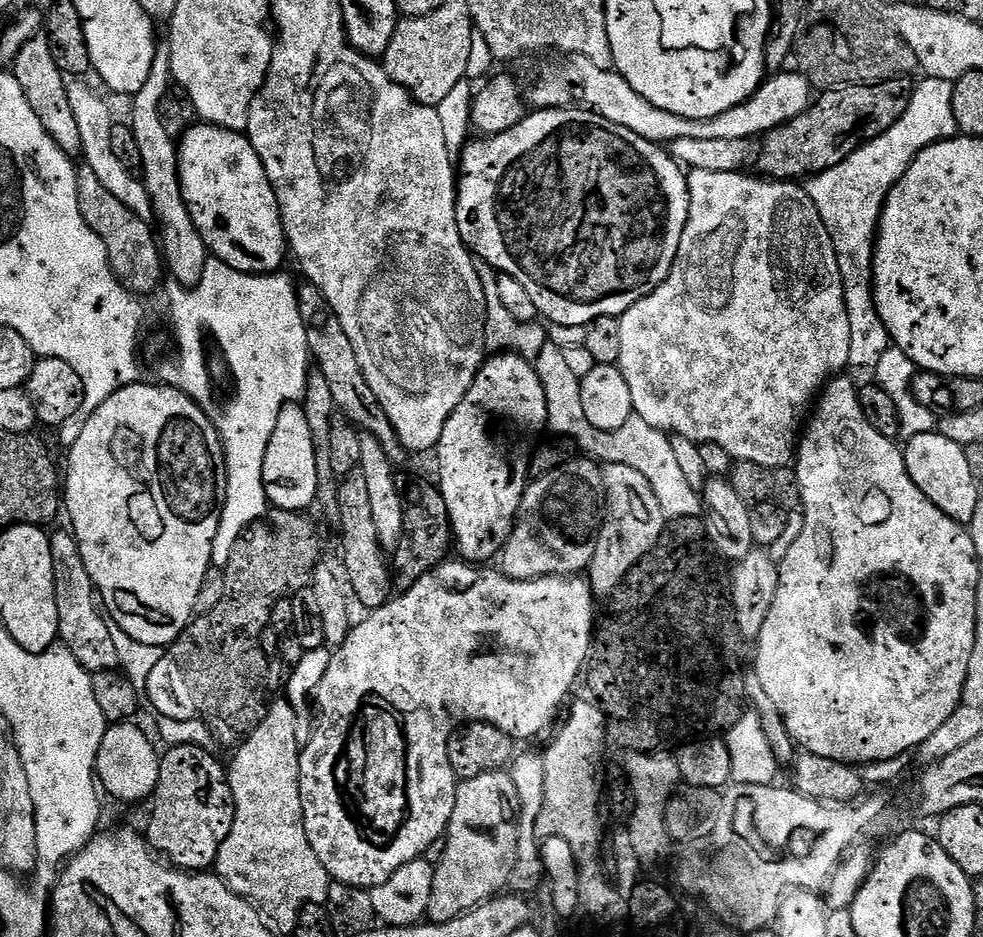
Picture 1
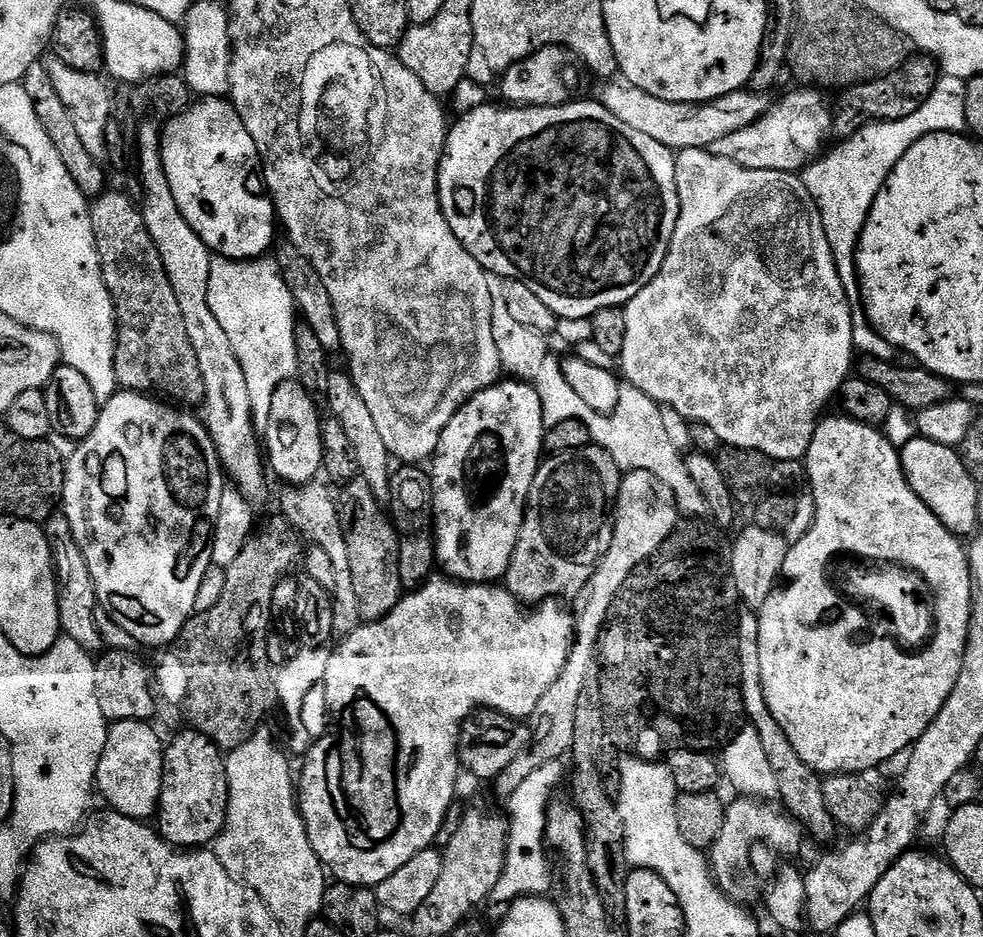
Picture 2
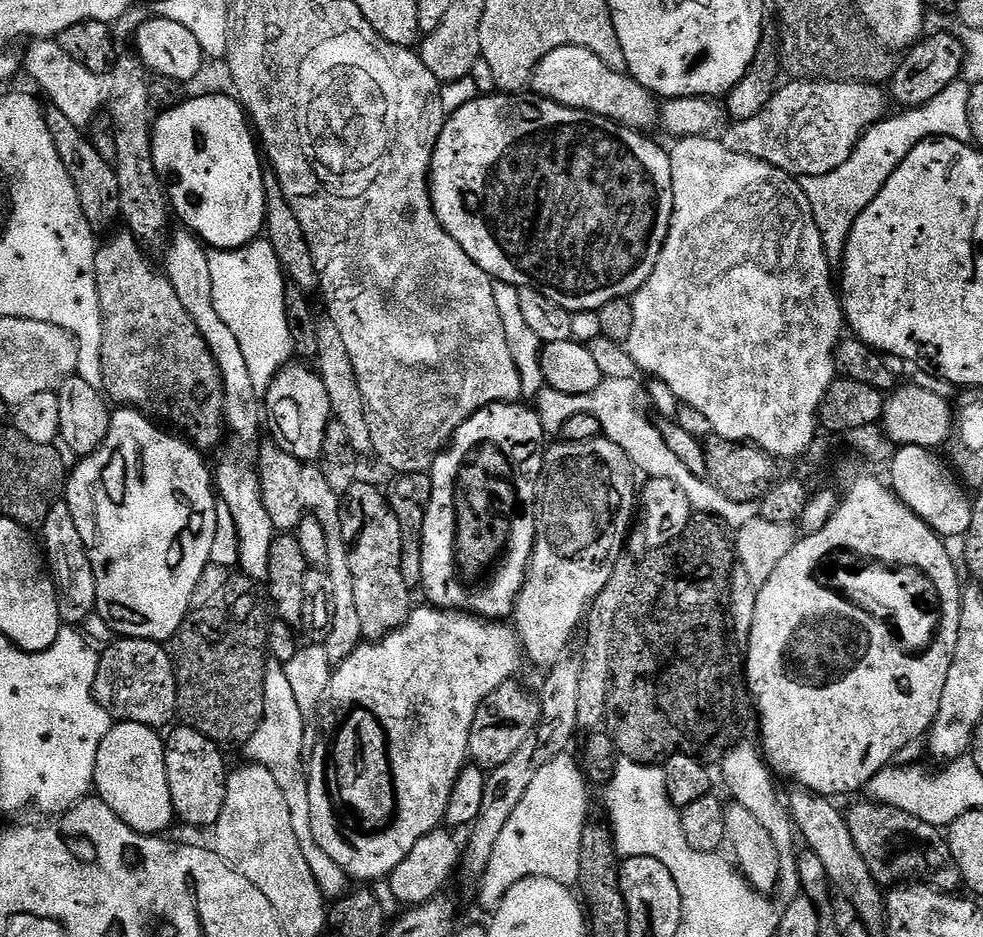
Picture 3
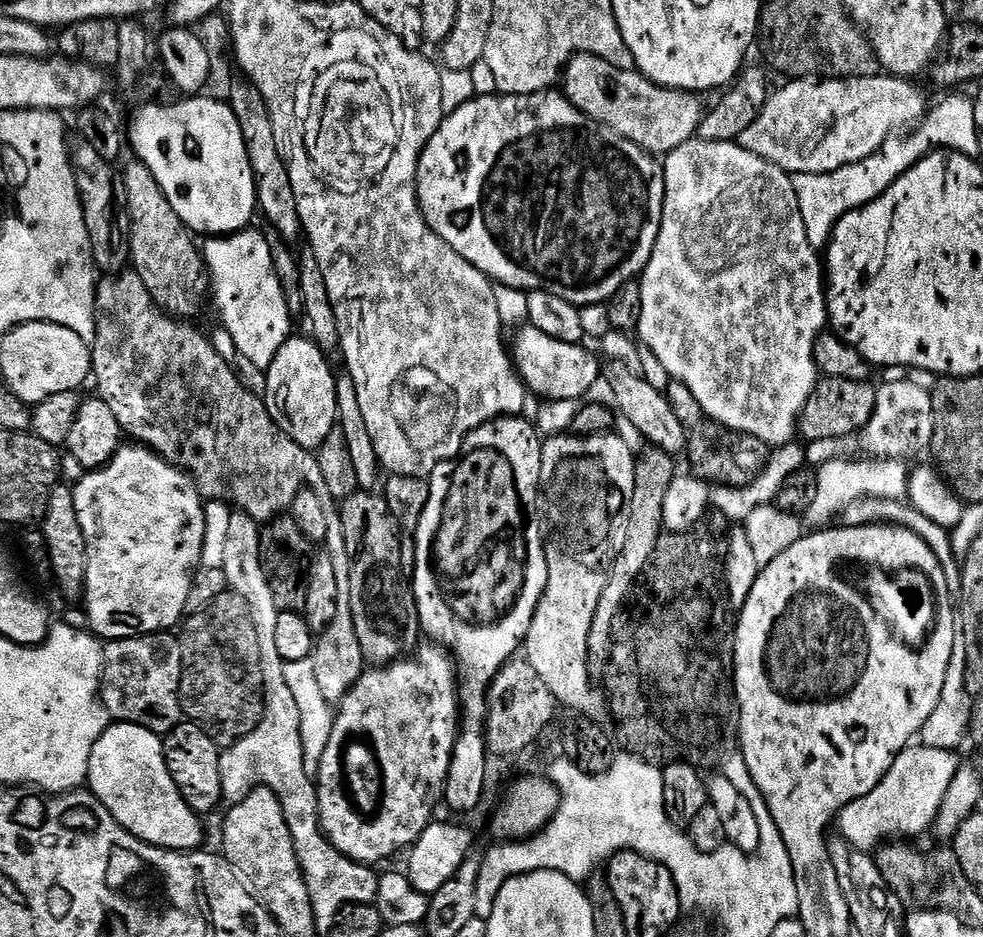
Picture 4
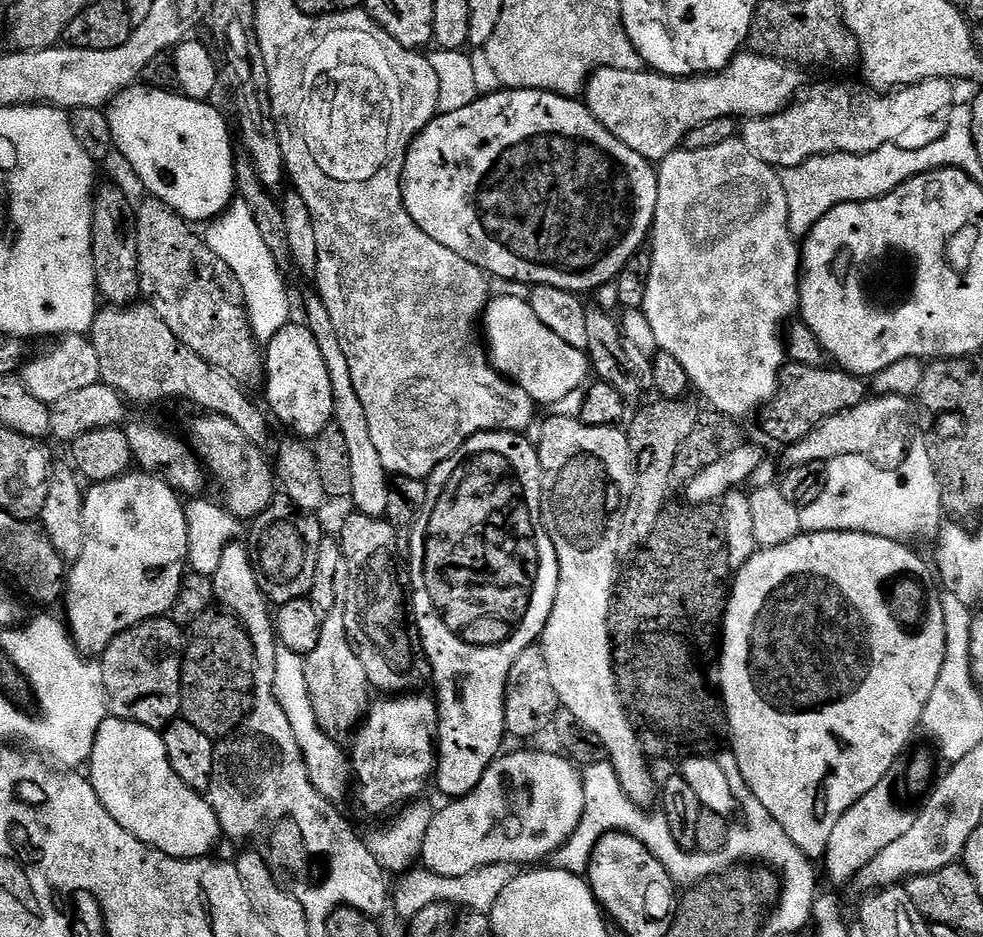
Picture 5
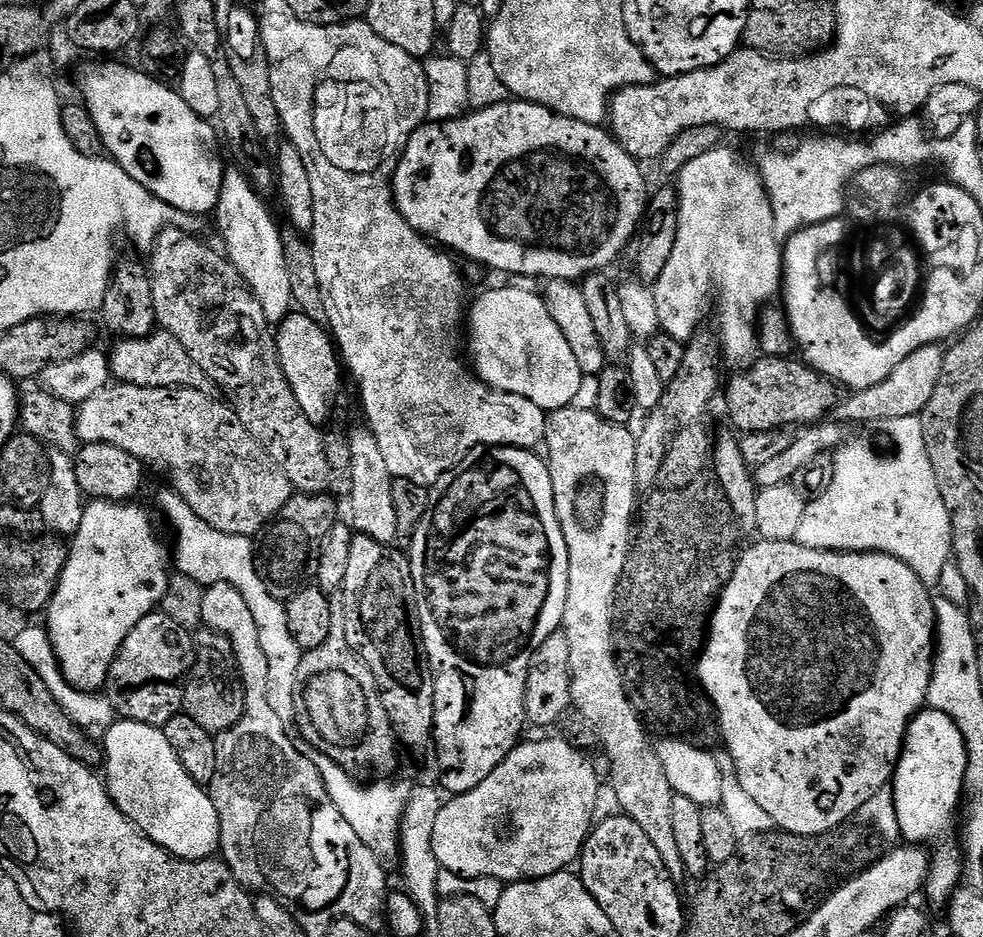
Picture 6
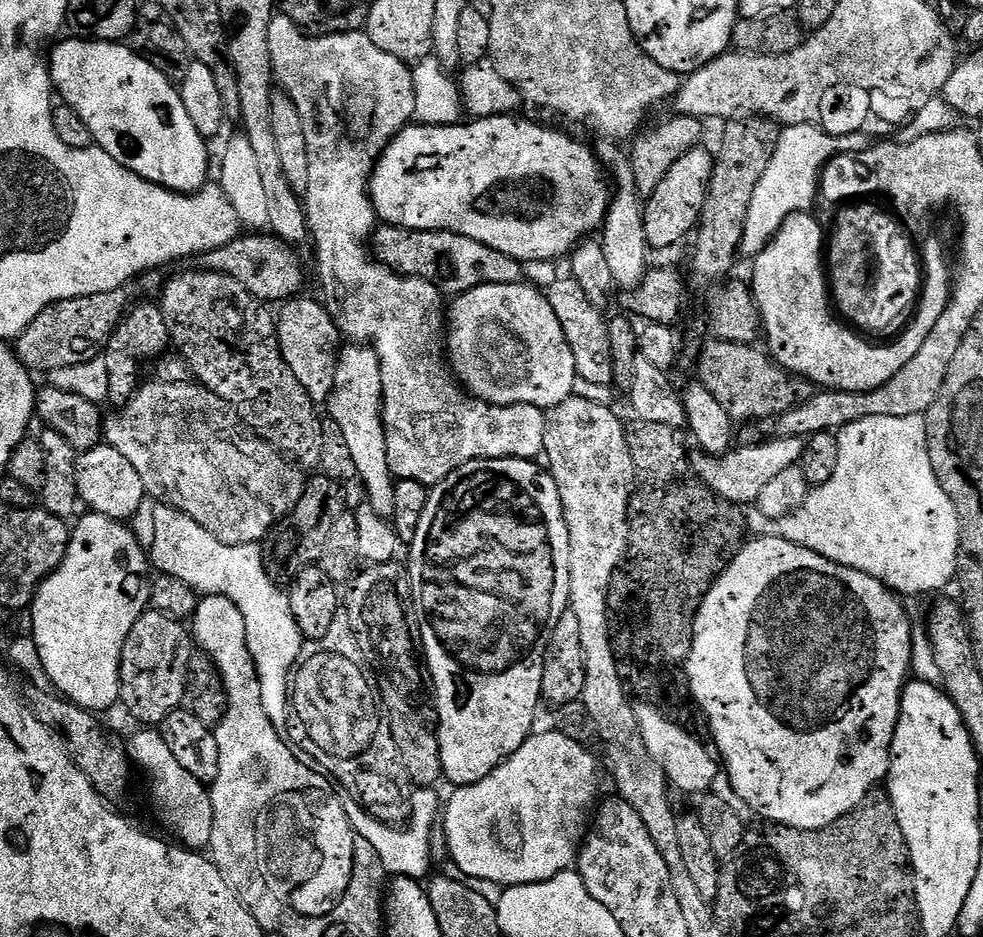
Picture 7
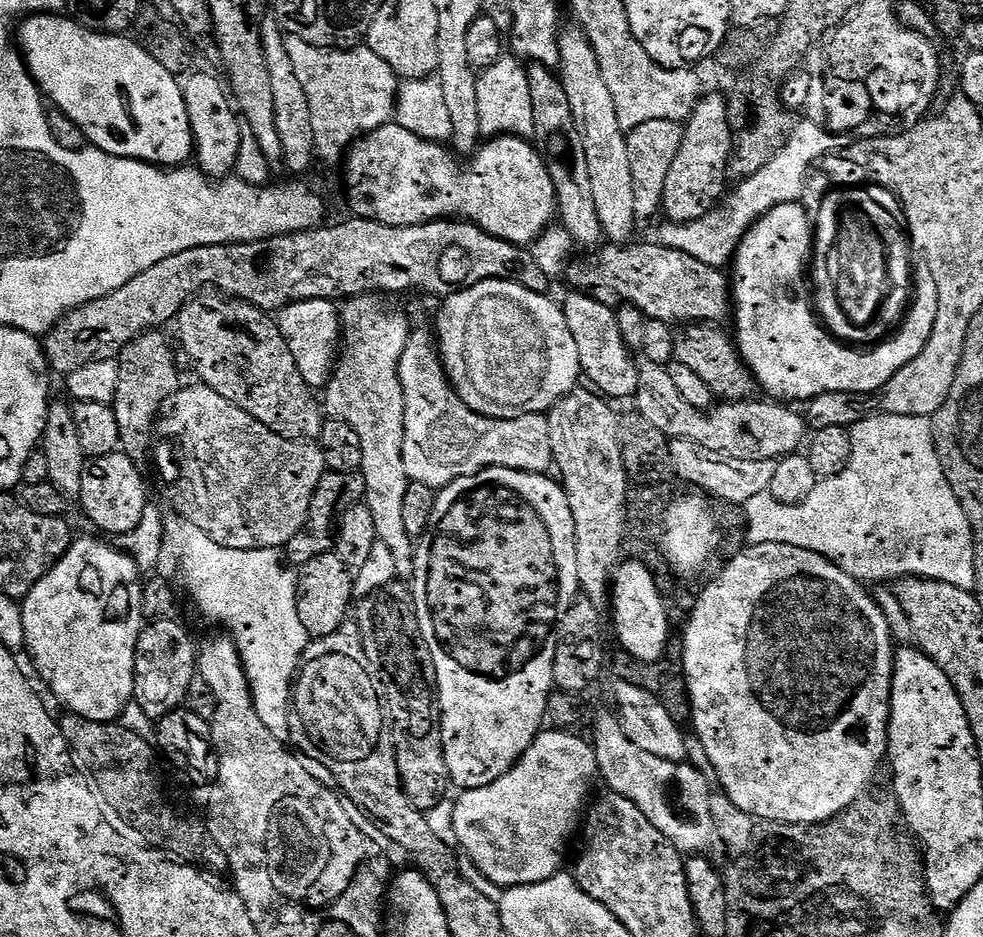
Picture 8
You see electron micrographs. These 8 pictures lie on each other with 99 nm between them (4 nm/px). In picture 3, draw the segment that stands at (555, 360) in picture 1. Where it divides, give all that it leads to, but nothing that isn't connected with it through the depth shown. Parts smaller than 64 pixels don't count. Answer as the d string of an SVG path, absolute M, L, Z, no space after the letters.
M547 386L541 388L539 394L534 397L534 407L536 413L540 415L545 433L559 434L566 418L570 418L575 413L588 413L598 420L605 439L618 445L639 473L640 471L645 472L645 477L653 480L674 482L674 486L678 486L678 490L682 490L682 494L686 494L686 498L692 503L693 509L697 513L708 518L715 518L732 530L740 529L748 520L757 519L758 508L755 503L739 504L734 502L730 498L726 498L726 494L719 492L711 480L695 477L666 446L661 429L656 424L654 426L653 422L640 410L638 401L632 400L629 404L588 403L592 402L586 402L585 397L562 394Z

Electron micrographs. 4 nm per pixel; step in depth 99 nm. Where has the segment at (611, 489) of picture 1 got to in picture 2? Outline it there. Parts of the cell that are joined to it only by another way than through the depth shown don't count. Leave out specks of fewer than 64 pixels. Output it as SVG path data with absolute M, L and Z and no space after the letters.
M646 470L623 473L620 497L617 498L614 509L612 545L600 559L600 565L596 567L596 573L590 578L590 582L586 582L586 586L574 600L576 638L572 645L572 653L568 655L568 661L558 682L554 682L554 686L550 686L550 690L542 694L542 702L538 702L535 719L540 720L540 725L535 725L531 744L525 752L518 754L518 758L514 758L514 762L510 762L510 766L506 766L506 770L502 770L502 774L494 781L494 787L504 798L514 795L518 786L544 763L552 760L563 761L571 753L578 696L592 673L593 649L598 643L603 623L606 622L605 615L611 612L616 595L631 580L632 573L672 537L681 520L682 513L676 506L670 486L666 486Z

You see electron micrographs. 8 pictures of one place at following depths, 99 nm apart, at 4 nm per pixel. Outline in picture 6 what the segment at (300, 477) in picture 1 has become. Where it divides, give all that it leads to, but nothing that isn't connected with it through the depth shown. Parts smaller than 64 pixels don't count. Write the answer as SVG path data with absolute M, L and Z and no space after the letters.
M298 310L280 321L274 335L286 382L290 382L290 390L294 390L298 406L302 406L302 414L306 414L310 422L327 425L332 407L340 396L340 372L342 376L342 361L331 335L325 327L316 324L312 318L306 318Z

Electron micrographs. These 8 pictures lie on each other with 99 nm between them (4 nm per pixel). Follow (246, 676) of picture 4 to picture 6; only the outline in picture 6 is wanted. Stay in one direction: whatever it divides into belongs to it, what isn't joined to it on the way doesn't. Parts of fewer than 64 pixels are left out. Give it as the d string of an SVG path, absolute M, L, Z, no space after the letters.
M201 627L192 642L192 666L184 681L183 715L194 718L202 730L219 734L230 730L244 713L244 687L232 643L211 628Z

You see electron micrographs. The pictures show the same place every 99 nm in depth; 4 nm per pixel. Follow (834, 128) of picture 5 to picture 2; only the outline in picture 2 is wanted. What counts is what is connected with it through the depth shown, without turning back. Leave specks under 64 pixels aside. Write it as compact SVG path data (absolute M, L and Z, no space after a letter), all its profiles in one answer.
M808 86L797 89L797 92L782 97L777 104L775 101L757 124L746 126L746 130L738 130L734 134L726 134L726 138L714 142L711 149L713 154L725 156L754 170L803 173L825 151L824 143L828 135L831 137L834 132L834 112L831 107L824 105L819 91Z

